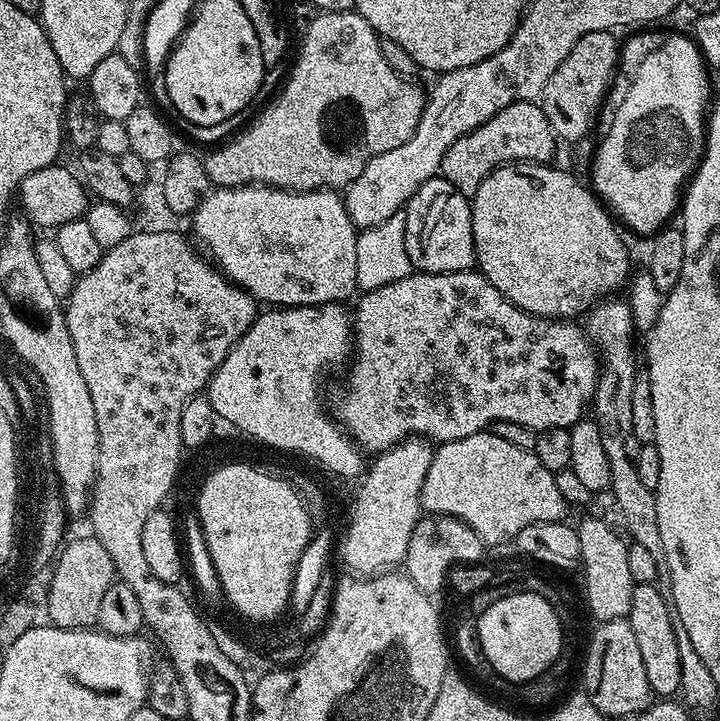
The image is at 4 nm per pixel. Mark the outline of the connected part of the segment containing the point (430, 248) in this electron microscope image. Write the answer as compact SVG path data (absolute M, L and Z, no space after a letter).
M428 180L408 201L404 212L404 254L407 263L418 272L466 272L476 264L472 205L469 197L462 195L449 180Z

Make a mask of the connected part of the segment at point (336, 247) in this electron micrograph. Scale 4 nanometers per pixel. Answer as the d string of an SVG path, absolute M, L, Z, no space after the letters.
M245 186L242 188L216 188L209 191L208 197L200 203L190 217L192 228L196 231L195 239L208 247L207 255L211 263L215 264L233 284L248 292L258 302L268 306L287 306L301 308L311 304L335 304L347 301L347 296L355 297L358 289L356 275L358 274L358 254L356 253L356 237L358 229L348 216L343 199L335 191L317 190L315 192L290 192L283 188L270 188L267 186Z

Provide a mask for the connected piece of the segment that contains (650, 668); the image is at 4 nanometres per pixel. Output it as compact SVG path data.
M638 584L633 587L632 597L630 598L630 606L632 607L627 614L627 622L634 630L634 638L638 642L638 651L642 653L642 662L646 666L646 679L650 682L653 693L660 698L672 698L680 692L680 683L682 682L682 658L678 658L678 638L674 638L674 612L670 607L670 600L667 595L664 596L659 592L659 587L656 584Z

